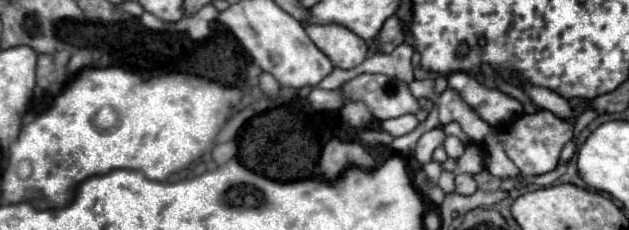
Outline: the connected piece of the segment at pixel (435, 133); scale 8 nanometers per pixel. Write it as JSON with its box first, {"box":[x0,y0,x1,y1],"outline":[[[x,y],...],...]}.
{"box":[414,127,444,165],"outline":[[[436,127],[436,129],[424,133],[424,135],[418,139],[418,143],[416,143],[414,159],[416,159],[420,165],[430,163],[430,161],[432,161],[432,151],[434,151],[438,145],[442,145],[442,141],[444,141],[444,131],[442,131],[442,127]]]}

